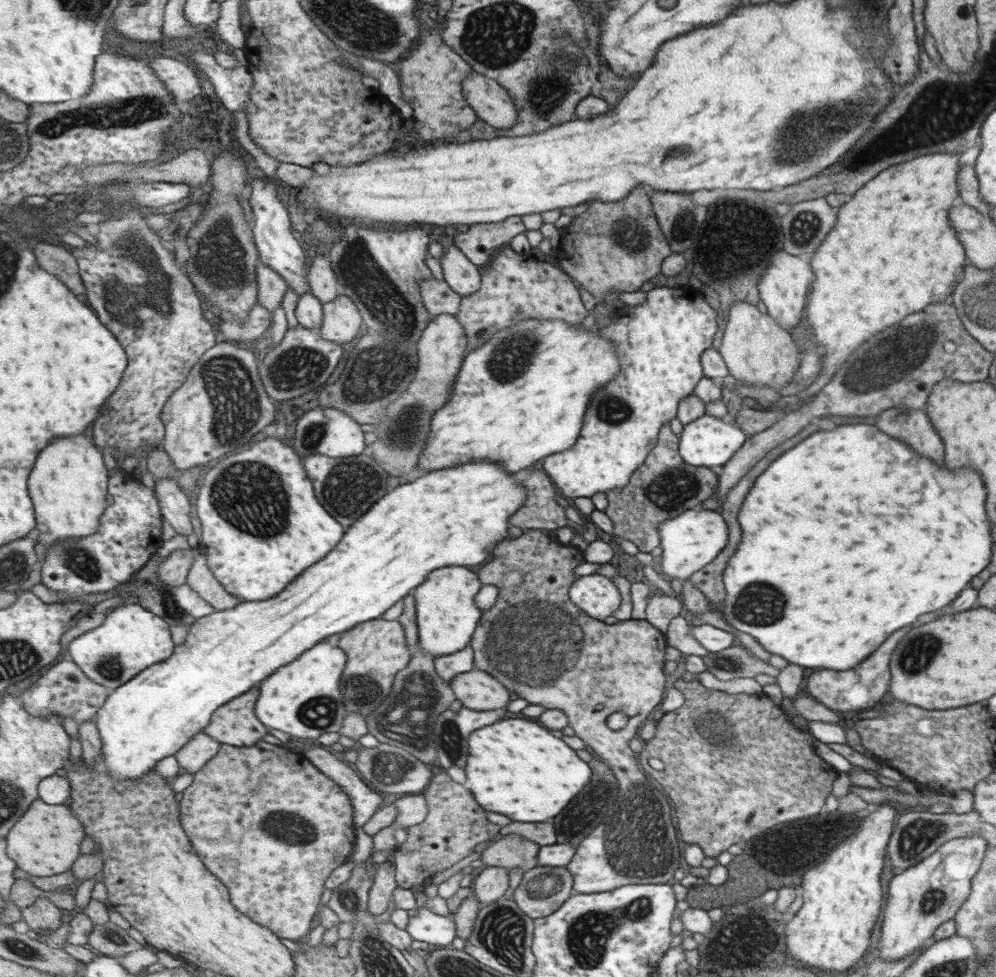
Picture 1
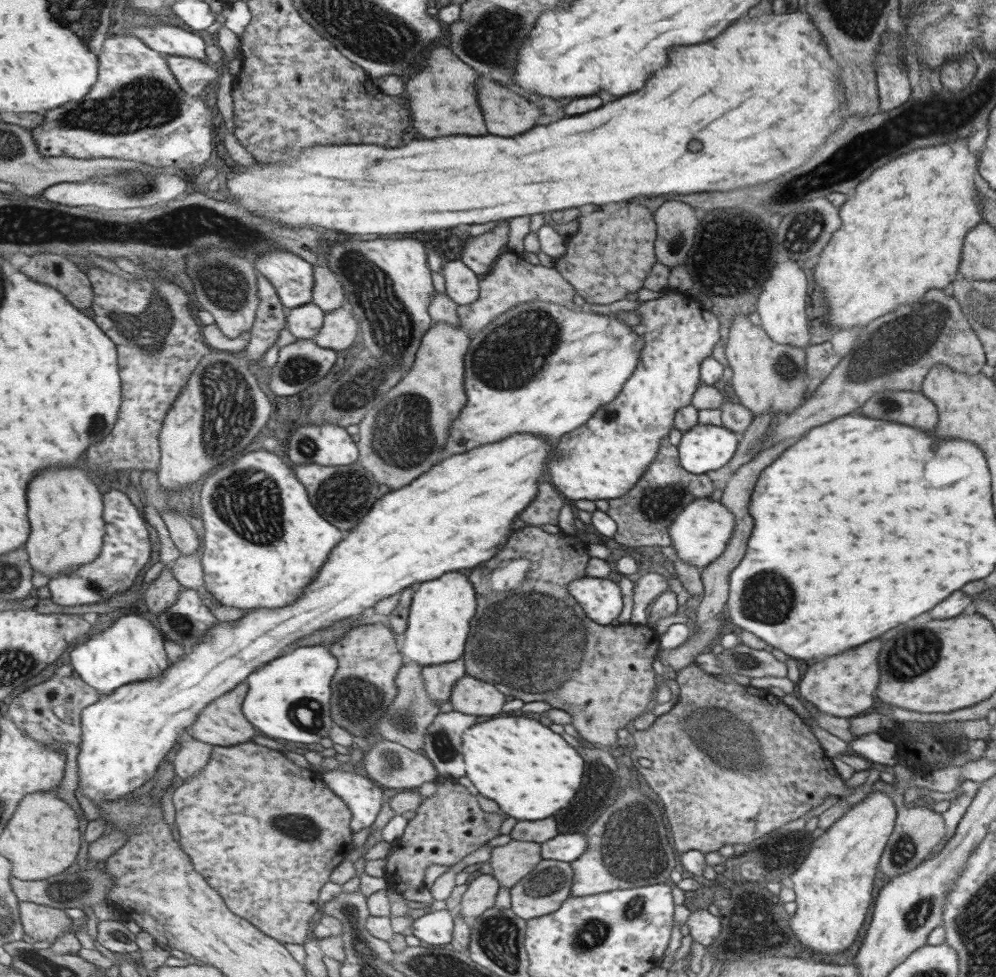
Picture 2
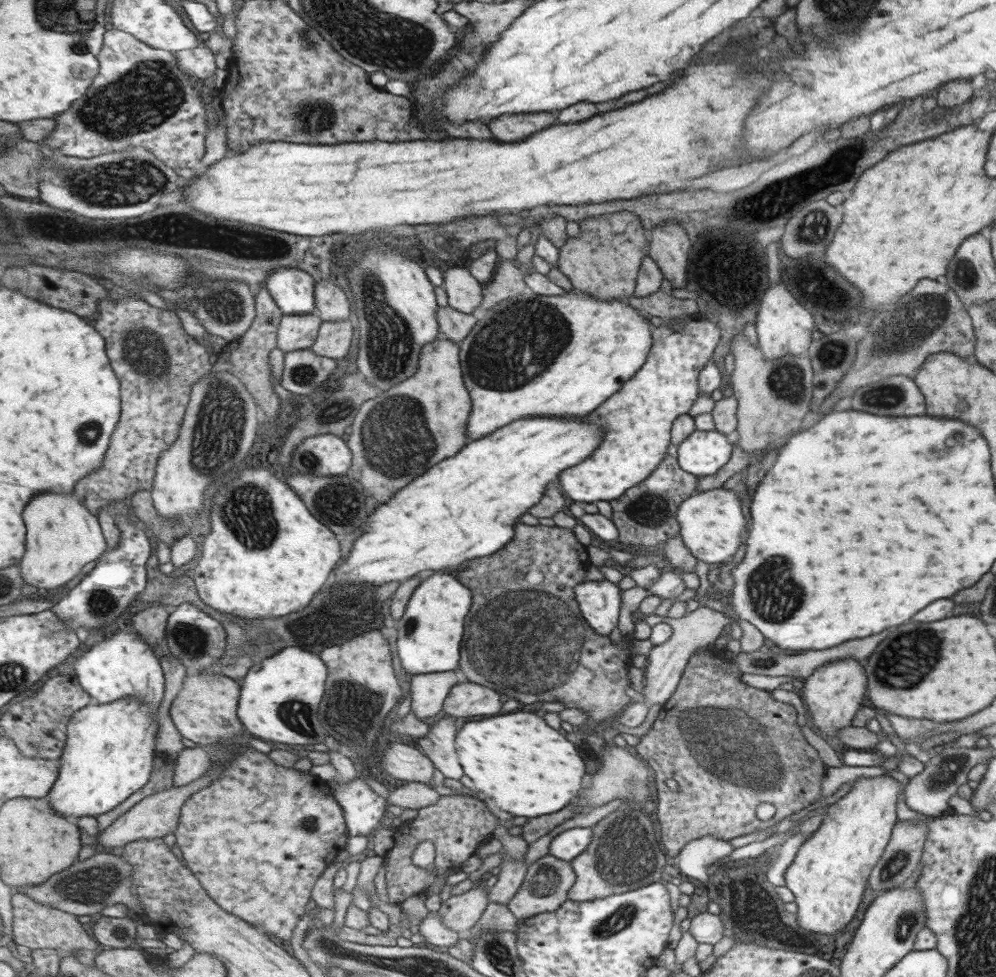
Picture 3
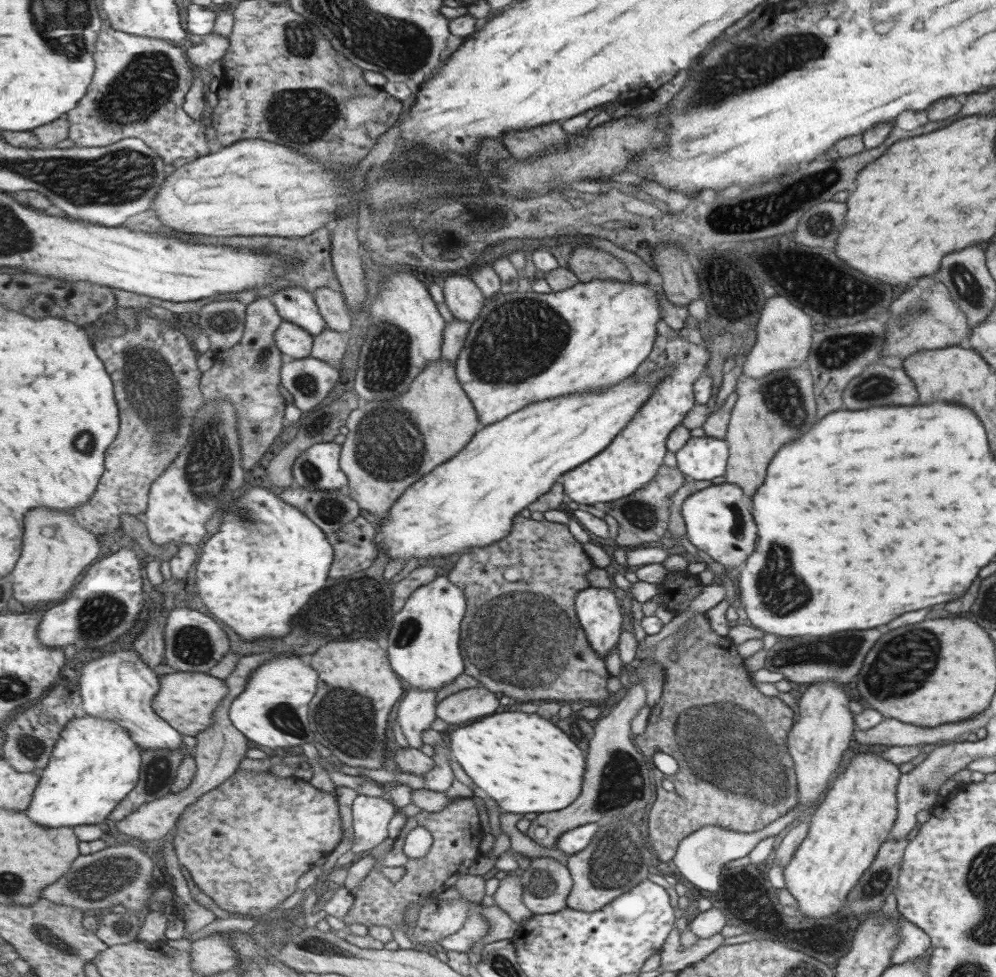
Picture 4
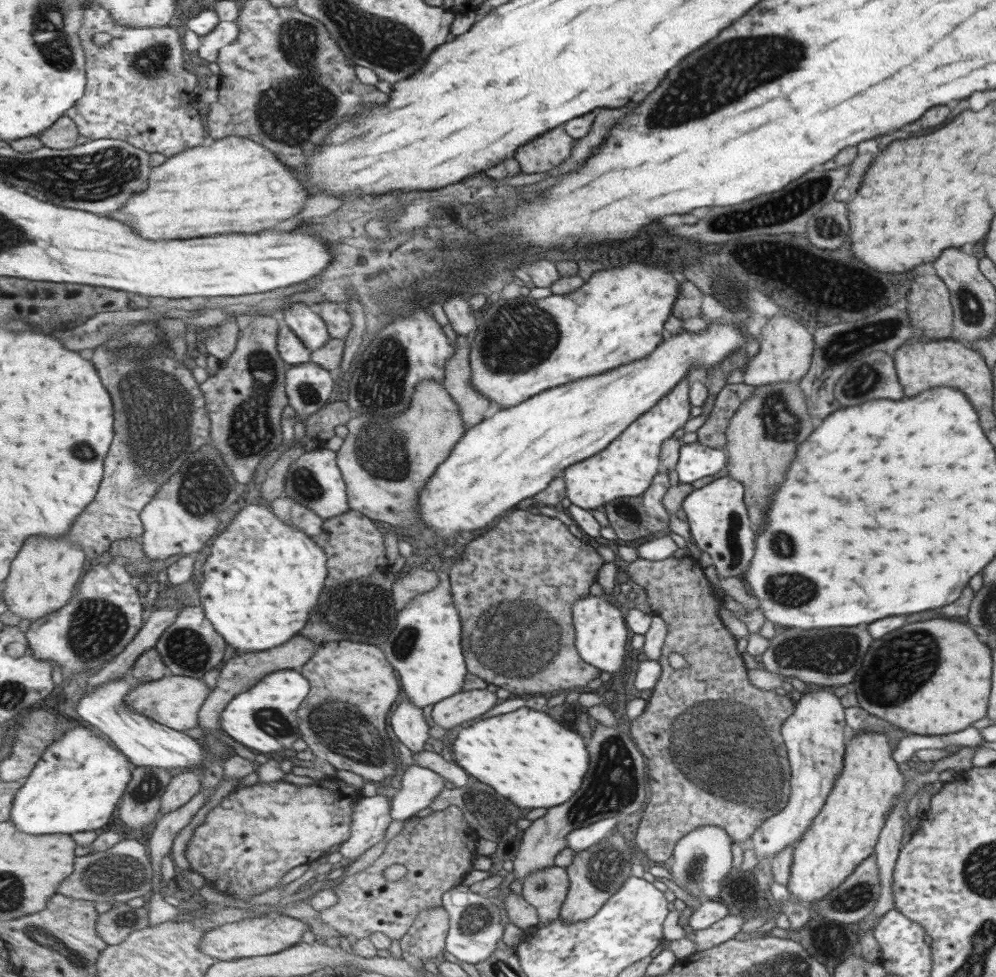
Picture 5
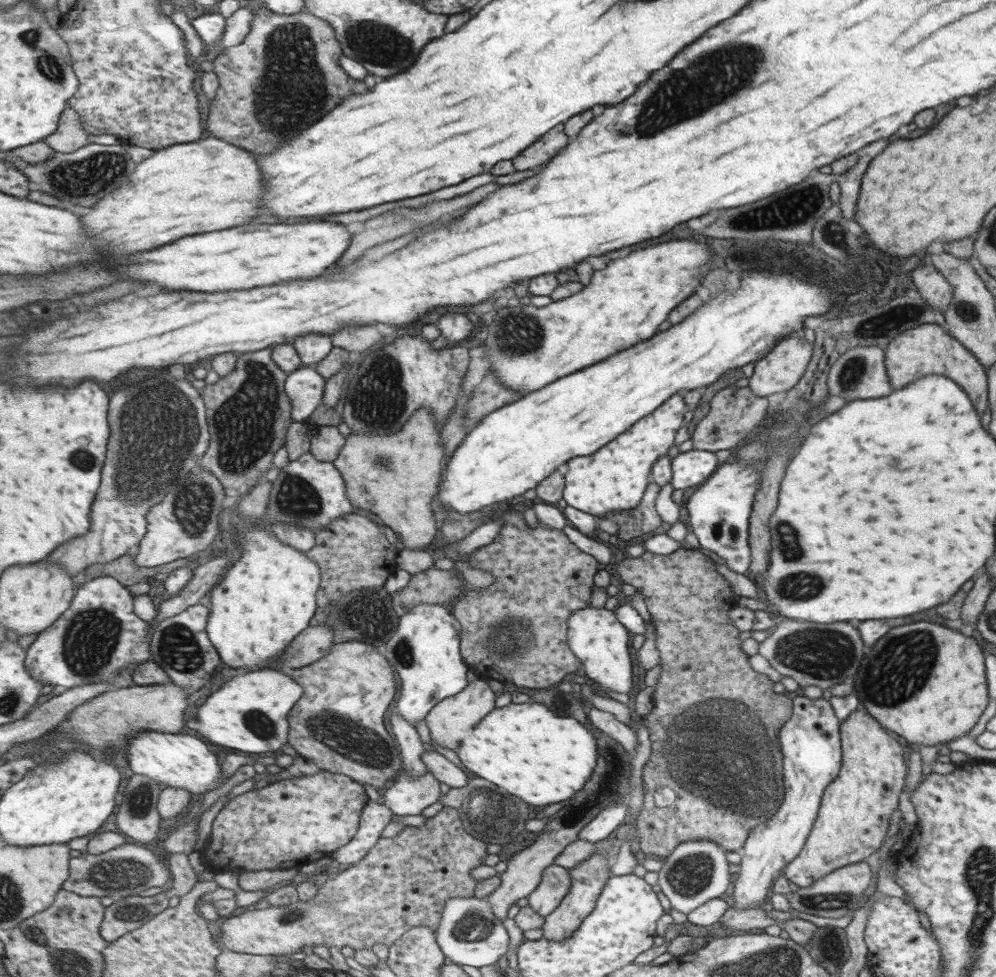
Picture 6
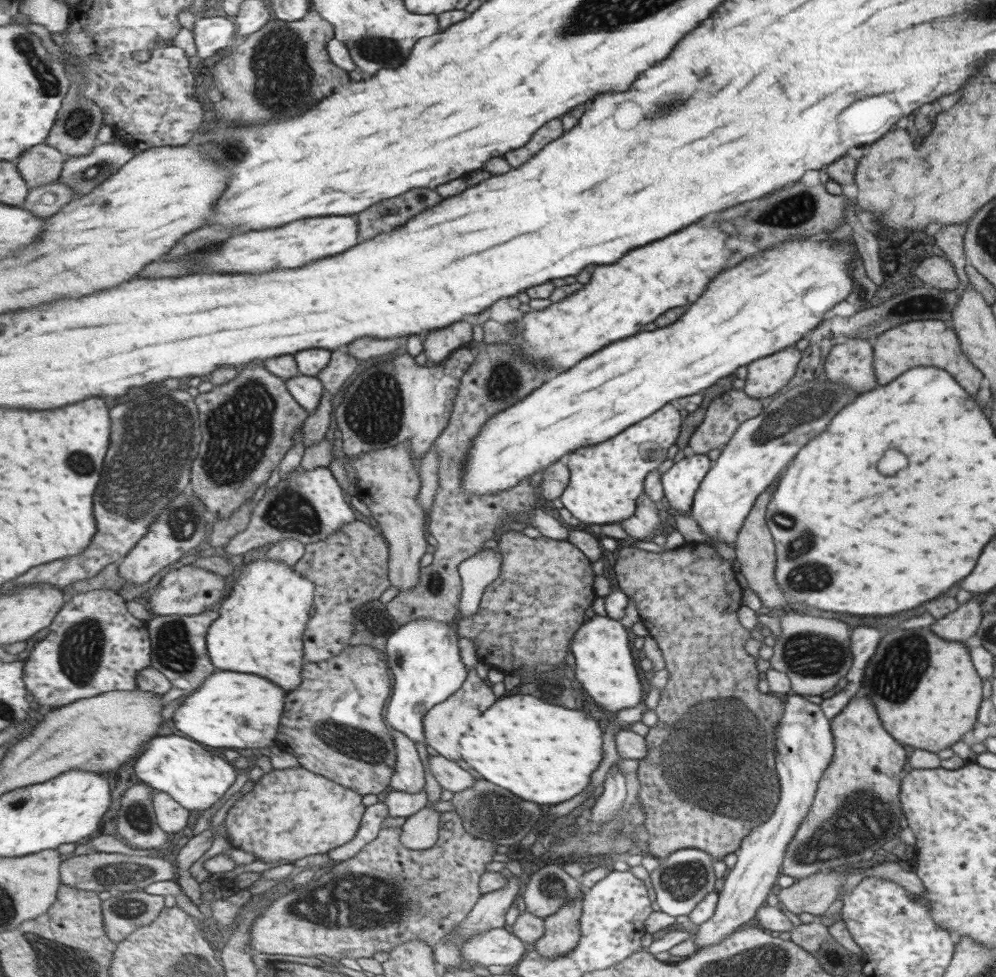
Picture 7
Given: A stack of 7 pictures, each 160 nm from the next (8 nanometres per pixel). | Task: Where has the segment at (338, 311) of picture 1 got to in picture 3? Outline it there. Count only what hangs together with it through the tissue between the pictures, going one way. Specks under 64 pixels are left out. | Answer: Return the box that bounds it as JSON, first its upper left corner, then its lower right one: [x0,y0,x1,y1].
[310,321,351,358]

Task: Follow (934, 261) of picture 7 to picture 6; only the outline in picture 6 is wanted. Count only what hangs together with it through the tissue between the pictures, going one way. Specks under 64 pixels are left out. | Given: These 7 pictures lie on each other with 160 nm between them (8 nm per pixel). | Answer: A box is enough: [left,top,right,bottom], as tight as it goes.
[910,265,951,313]

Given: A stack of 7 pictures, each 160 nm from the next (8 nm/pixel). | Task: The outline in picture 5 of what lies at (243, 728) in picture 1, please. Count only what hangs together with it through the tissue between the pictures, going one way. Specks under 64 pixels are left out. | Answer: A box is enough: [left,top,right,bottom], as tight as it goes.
[126,674,211,732]

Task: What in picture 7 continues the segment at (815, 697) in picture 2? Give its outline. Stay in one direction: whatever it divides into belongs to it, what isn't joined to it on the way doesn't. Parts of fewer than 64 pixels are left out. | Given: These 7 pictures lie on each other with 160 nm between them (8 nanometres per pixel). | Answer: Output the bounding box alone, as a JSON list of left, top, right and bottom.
[693,694,834,949]

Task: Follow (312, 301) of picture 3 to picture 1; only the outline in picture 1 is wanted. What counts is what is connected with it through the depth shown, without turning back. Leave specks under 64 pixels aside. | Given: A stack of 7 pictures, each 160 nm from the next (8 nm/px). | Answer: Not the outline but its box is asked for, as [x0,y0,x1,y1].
[248,178,311,296]

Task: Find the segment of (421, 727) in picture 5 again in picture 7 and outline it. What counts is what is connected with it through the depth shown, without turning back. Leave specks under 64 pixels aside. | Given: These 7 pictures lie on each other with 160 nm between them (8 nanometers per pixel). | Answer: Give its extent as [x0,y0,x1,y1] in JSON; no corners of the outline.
[390,729,424,794]

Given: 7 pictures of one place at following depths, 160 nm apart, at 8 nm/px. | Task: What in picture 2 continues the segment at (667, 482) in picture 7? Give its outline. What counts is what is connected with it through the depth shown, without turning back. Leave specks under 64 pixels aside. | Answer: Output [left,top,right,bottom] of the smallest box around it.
[677,423,737,474]

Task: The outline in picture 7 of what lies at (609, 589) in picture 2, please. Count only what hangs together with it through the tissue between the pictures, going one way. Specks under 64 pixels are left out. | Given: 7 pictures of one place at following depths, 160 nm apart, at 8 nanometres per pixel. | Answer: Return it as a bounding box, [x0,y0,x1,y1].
[571,615,641,712]

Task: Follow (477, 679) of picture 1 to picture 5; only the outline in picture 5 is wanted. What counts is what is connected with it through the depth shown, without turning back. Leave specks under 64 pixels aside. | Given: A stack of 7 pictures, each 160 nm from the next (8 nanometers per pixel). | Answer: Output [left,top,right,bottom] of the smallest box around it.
[431,690,495,728]

